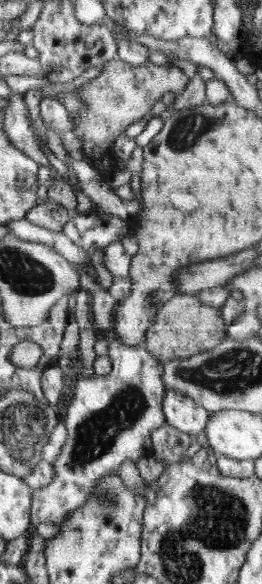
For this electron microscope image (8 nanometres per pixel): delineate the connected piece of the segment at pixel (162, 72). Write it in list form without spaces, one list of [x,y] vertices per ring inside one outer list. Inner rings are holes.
[[[118,58],[107,61],[99,74],[83,86],[80,98],[85,105],[84,110],[73,114],[75,134],[82,141],[84,160],[90,162],[104,179],[108,179],[114,169],[118,169],[110,149],[113,149],[124,129],[152,111],[152,107],[164,97],[164,93],[173,92],[177,95],[188,83],[190,81],[185,73],[176,66],[156,66],[151,62],[133,66]]]

